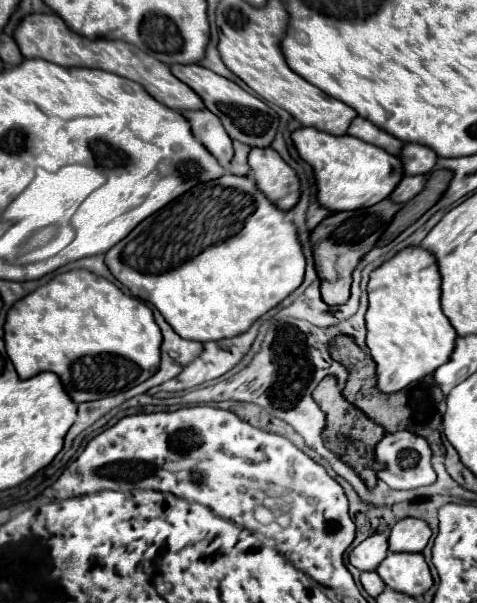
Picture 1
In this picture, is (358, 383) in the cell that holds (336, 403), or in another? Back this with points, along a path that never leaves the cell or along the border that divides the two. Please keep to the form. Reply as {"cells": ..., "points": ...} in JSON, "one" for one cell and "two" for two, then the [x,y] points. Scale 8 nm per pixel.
{"cells":"two","points":[[342,391],[344,398],[348,402],[355,404],[364,414],[368,415],[368,418],[375,420],[380,426],[383,426],[385,433]]}

